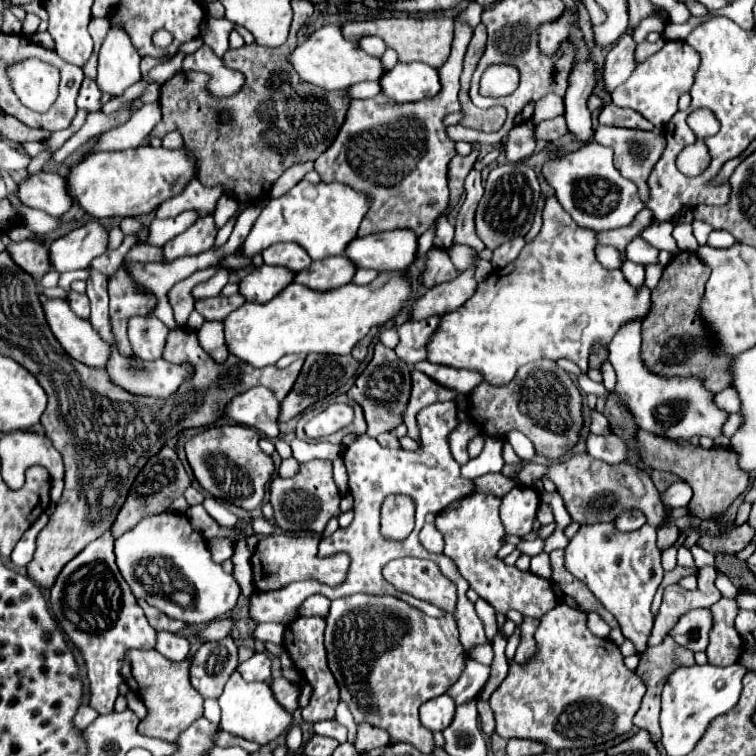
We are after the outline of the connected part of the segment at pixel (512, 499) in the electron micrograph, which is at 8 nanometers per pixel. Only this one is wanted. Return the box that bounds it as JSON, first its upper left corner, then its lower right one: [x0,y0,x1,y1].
[501,486,539,534]

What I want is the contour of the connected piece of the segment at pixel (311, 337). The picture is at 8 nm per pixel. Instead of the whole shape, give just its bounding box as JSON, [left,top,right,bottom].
[223,272,413,368]

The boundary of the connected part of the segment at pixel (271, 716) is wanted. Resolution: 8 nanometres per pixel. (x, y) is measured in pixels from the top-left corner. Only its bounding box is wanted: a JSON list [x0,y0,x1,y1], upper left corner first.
[219,672,293,746]

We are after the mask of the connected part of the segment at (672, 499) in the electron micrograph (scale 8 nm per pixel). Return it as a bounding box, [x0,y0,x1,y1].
[661,480,691,508]

